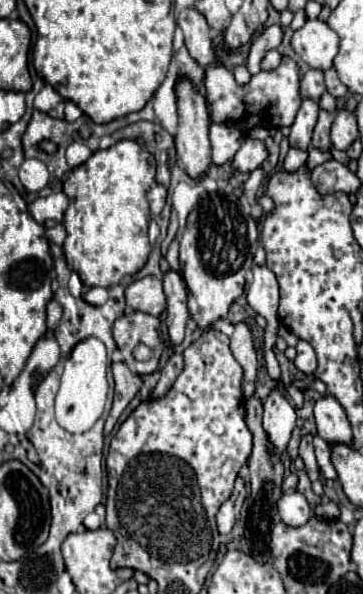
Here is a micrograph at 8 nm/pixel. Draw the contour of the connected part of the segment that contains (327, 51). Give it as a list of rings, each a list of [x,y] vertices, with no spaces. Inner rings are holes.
[[[309,18],[303,28],[295,30],[291,46],[305,60],[307,66],[327,70],[333,66],[333,58],[339,46],[339,36],[329,28],[327,22],[319,18],[313,20]]]

